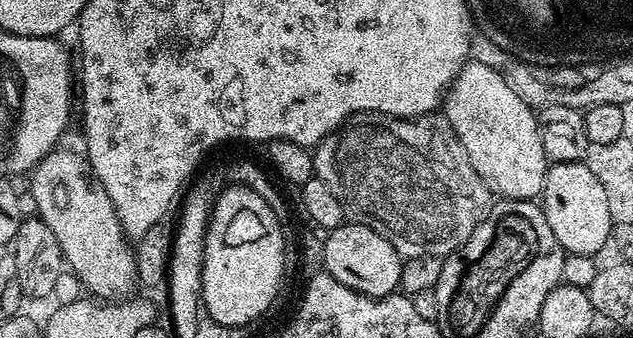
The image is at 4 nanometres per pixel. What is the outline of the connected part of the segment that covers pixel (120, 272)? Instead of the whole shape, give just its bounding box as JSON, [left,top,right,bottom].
[28,147,138,303]

